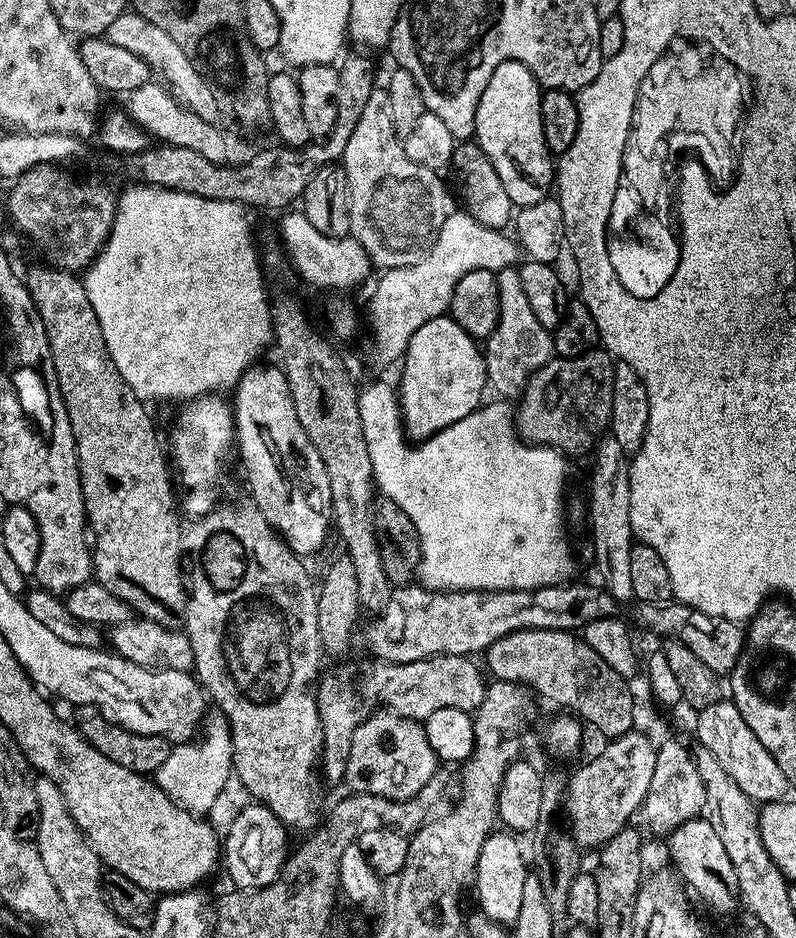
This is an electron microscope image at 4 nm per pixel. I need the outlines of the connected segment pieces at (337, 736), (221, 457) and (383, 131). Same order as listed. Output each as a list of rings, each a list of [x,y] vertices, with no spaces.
[[[431,656],[425,660],[405,664],[377,663],[377,668],[362,673],[356,681],[352,681],[348,676],[339,680],[336,676],[325,675],[318,684],[320,725],[324,731],[323,779],[328,779],[332,784],[344,780],[354,730],[358,730],[360,723],[381,706],[389,712],[397,712],[407,720],[421,722],[428,720],[430,714],[434,714],[434,710],[443,708],[475,713],[476,707],[482,702],[486,687],[485,673],[480,673],[476,669],[476,662],[475,659],[466,656]]]
[[[209,394],[207,396],[198,396],[195,400],[187,403],[184,413],[176,422],[176,433],[172,436],[172,444],[176,454],[174,464],[180,470],[178,478],[188,487],[188,493],[182,496],[182,508],[185,513],[189,512],[189,517],[199,518],[207,516],[213,508],[217,507],[220,496],[220,483],[224,480],[224,471],[228,468],[228,459],[233,459],[234,445],[236,443],[236,418],[234,408],[231,403],[224,401],[225,397],[220,394]]]
[[[373,87],[370,98],[366,98],[366,106],[362,106],[362,116],[358,118],[358,124],[354,126],[354,132],[350,134],[350,142],[346,142],[346,150],[342,157],[342,163],[346,170],[346,182],[348,183],[348,205],[350,206],[350,235],[353,240],[357,240],[366,250],[366,254],[371,258],[373,265],[377,269],[387,270],[389,268],[401,268],[402,266],[410,266],[414,262],[418,262],[423,258],[424,253],[432,247],[432,239],[438,234],[438,230],[442,226],[444,217],[449,215],[448,208],[448,192],[444,189],[444,184],[440,181],[442,178],[440,172],[434,170],[426,170],[426,166],[418,166],[418,162],[414,162],[406,155],[401,137],[396,135],[394,130],[394,122],[390,122],[390,98],[387,91],[383,87]]]

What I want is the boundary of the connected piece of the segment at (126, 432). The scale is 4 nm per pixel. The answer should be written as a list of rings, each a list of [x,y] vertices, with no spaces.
[[[97,339],[95,343],[96,356],[60,356],[60,354],[56,354],[52,357],[60,393],[70,418],[70,426],[76,436],[76,457],[80,463],[80,485],[84,495],[84,510],[87,523],[90,525],[90,536],[94,541],[94,551],[92,553],[94,580],[95,583],[106,586],[106,590],[110,590],[110,594],[122,598],[122,602],[129,604],[137,617],[153,620],[162,627],[179,629],[188,609],[188,588],[186,587],[185,573],[180,573],[180,560],[182,564],[182,524],[180,528],[181,513],[178,511],[178,496],[172,493],[172,478],[174,482],[174,476],[173,473],[172,476],[168,473],[170,460],[169,457],[168,460],[164,457],[164,452],[160,449],[160,440],[156,437],[156,424],[152,421],[151,414],[144,409],[147,408],[145,401],[136,396],[132,387],[122,378],[122,374],[118,374],[118,370],[108,353],[106,342]]]

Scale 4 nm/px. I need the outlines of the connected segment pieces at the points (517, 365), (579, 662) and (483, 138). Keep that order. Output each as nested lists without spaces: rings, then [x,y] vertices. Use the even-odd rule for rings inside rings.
[[[513,267],[504,268],[497,273],[497,286],[499,318],[495,330],[484,342],[482,350],[485,379],[489,387],[493,387],[500,395],[517,399],[523,393],[523,387],[528,383],[529,377],[553,359],[555,348],[552,344],[552,332],[542,326],[527,301],[519,271]]]
[[[537,628],[511,632],[489,646],[486,659],[492,680],[521,683],[533,693],[541,692],[550,703],[560,707],[557,709],[575,714],[589,729],[597,728],[604,738],[633,731],[638,709],[632,700],[629,681],[606,666],[598,658],[598,650],[591,648],[576,632]]]
[[[507,60],[490,74],[476,107],[475,143],[502,178],[502,186],[506,186],[506,194],[517,209],[545,200],[554,184],[554,156],[542,134],[541,91],[541,84],[522,62]]]

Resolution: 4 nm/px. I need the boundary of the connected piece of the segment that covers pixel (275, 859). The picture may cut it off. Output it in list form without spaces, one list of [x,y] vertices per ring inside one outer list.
[[[248,802],[228,828],[228,837],[222,840],[222,864],[228,867],[228,876],[240,890],[253,890],[270,886],[279,878],[281,868],[290,853],[289,829],[264,804]]]

